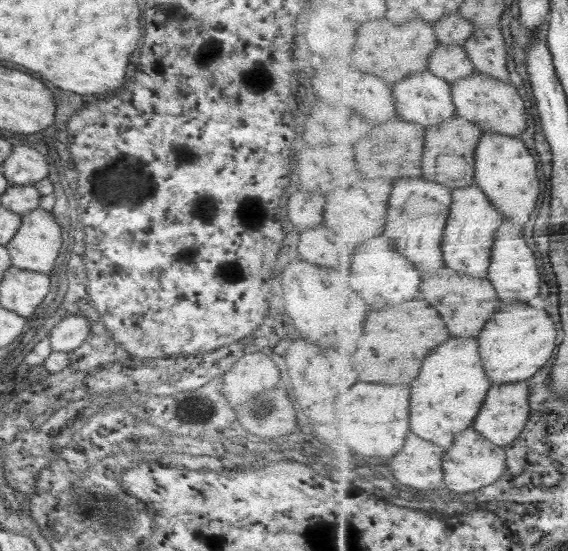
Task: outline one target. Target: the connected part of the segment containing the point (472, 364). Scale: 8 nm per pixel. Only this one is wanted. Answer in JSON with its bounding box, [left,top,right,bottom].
[412,337,493,448]

